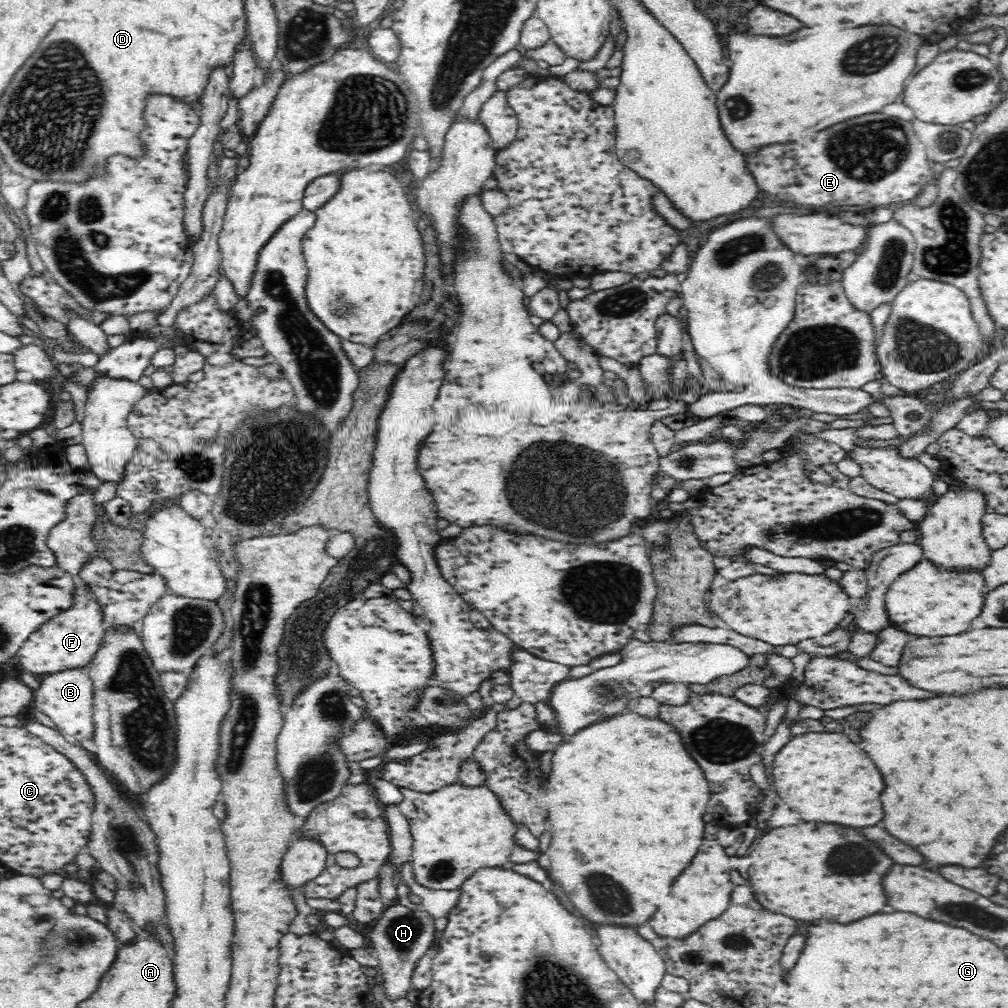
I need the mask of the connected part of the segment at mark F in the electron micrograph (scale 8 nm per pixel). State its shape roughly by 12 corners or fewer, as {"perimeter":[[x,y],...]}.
{"perimeter":[[96,598],[75,606],[34,632],[17,667],[40,679],[85,670],[104,642]]}

